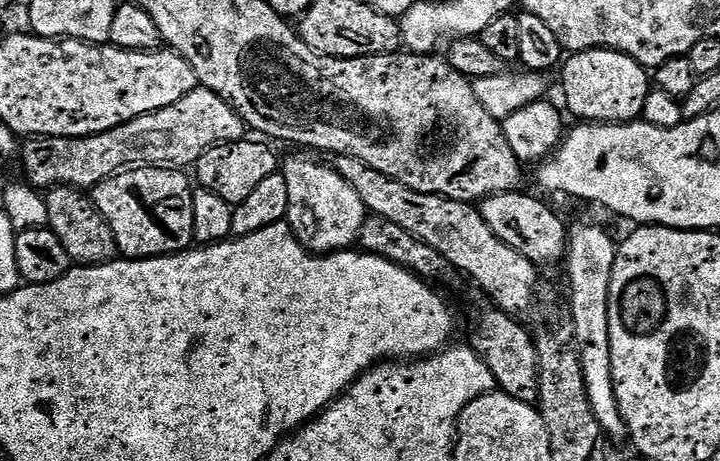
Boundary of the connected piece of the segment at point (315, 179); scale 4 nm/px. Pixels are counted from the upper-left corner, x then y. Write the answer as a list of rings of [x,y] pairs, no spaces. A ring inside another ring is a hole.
[[[292,156],[285,164],[283,161],[282,171],[286,178],[288,195],[286,223],[296,241],[313,254],[351,249],[359,241],[360,226],[366,215],[358,192],[342,178],[331,163],[319,164],[316,160]]]

